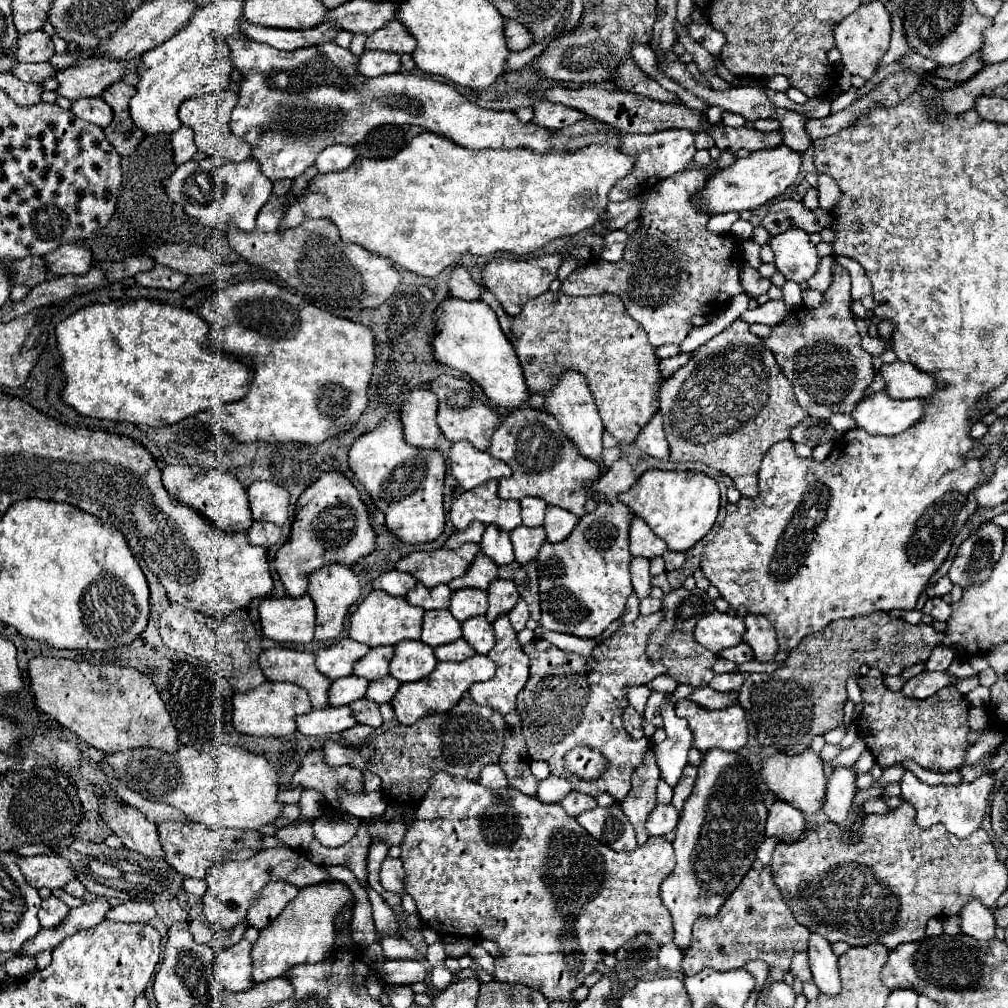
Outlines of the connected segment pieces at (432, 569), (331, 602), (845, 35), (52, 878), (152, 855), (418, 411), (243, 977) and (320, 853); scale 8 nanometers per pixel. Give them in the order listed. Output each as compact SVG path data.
M466 543L456 551L444 547L434 551L414 551L402 557L396 563L396 569L414 575L426 587L436 587L440 583L448 583L450 579L462 577L478 553L478 543Z
M342 563L326 565L310 575L308 595L314 599L316 615L318 615L314 639L316 641L332 641L344 631L348 611L360 599L360 581L358 581L358 575L348 565L342 565Z
M880 1L860 5L854 13L844 17L834 25L834 45L842 55L842 65L852 73L864 79L870 79L876 71L878 59L886 53L890 43L890 15Z
M54 853L22 857L18 859L18 867L26 877L28 885L32 885L34 889L40 889L40 887L58 889L76 877L70 863Z
M100 799L100 805L102 819L114 831L114 835L120 837L126 849L136 851L146 859L164 861L154 823L150 823L138 809L130 805L118 805L114 799Z
M414 389L410 399L400 411L400 421L404 425L404 439L418 449L434 449L440 437L436 425L436 407L438 397L426 389Z
M240 939L236 945L222 949L214 957L214 977L220 979L228 993L240 993L250 989L250 973L252 973L252 959L250 959L252 943Z
M360 821L356 837L336 849L324 847L318 841L312 841L308 847L308 857L314 859L318 865L346 865L350 871L356 873L358 881L364 885L366 883L366 853L370 845L370 835L368 835L368 823Z

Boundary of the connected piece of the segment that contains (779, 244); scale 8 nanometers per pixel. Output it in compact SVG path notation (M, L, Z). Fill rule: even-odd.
M798 227L788 229L786 233L772 237L770 245L776 253L774 263L786 279L802 283L808 281L818 271L820 257L816 247L810 243L806 231Z

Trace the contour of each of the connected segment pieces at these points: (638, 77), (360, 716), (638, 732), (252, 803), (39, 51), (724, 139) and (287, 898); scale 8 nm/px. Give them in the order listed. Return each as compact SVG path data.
M628 59L620 65L618 69L618 79L614 81L620 89L628 89L632 93L638 93L638 95L644 95L644 97L650 97L654 101L662 101L662 103L680 103L678 95L676 93L670 93L666 91L664 87L660 87L654 79L646 77L638 65Z
M358 699L350 705L350 709L354 711L354 717L358 723L370 725L370 727L380 727L382 725L382 715L378 709L378 703L370 701L370 699Z
M626 707L626 711L624 711L624 727L626 727L626 731L630 733L630 737L644 737L644 733L642 733L642 715L638 715L632 707Z
M180 745L178 749L176 749L176 753L174 755L170 755L170 753L164 753L164 751L158 751L158 749L132 749L132 751L124 751L124 753L112 753L112 755L104 755L104 763L114 771L114 777L118 779L118 781L122 781L128 789L132 789L132 791L136 791L136 793L140 793L144 799L148 799L148 801L158 801L158 803L168 803L168 805L174 805L174 807L178 807L190 821L196 821L196 823L204 823L206 827L210 827L210 829L218 829L218 825L222 825L222 827L234 827L234 829L260 829L262 825L266 825L266 823L272 823L280 813L280 809L282 809L282 805L276 801L276 795L278 795L278 775L276 775L276 771L274 771L274 767L266 761L266 757L264 755L256 755L256 753L250 753L250 751L246 751L246 749L240 749L240 747L230 747L230 745L218 745L218 747L212 747L212 749L208 749L208 751L196 751L196 749L192 749L192 747L188 747L188 745Z
M34 31L34 33L20 35L16 41L16 49L6 51L2 55L12 57L14 61L22 61L22 63L44 63L54 53L52 53L50 37L44 31Z
M710 125L710 135L716 141L716 147L720 151L730 151L736 153L738 149L750 149L750 151L758 151L758 149L770 149L776 145L782 145L782 137L780 131L772 131L772 133L762 133L756 131L752 127L726 127L726 125Z
M284 881L268 883L260 899L252 903L248 911L248 925L256 929L264 929L266 925L270 925L274 917L278 917L282 907L286 907L296 895L298 895L298 887L290 883L284 883Z

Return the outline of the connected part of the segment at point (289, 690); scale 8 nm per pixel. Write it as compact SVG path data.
M266 681L254 691L236 693L232 699L234 705L234 727L244 735L258 735L258 737L288 737L296 731L296 715L310 713L310 699L306 689L294 683L272 683Z

